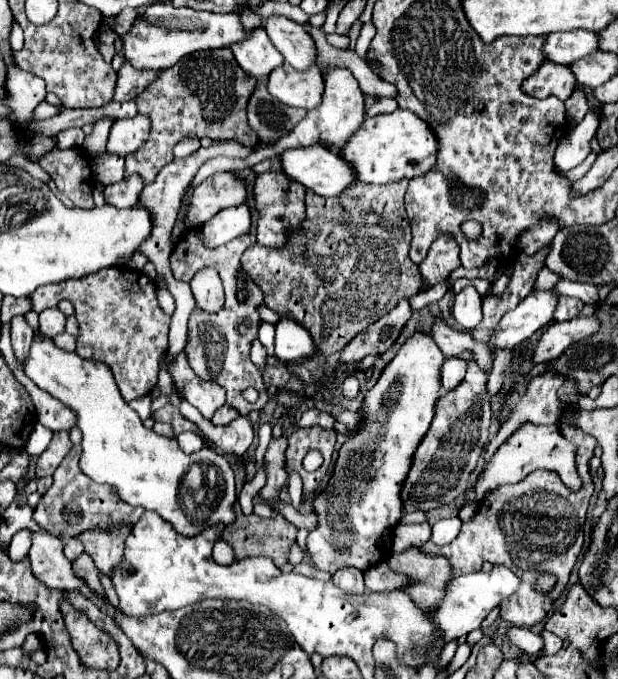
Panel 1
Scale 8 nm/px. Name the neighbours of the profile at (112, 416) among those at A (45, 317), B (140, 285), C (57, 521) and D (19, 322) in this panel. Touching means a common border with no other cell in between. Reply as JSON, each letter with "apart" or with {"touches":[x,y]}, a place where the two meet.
{"A":{"touches":[46,335]},"B":{"touches":[108,368]},"C":{"touches":[104,483]},"D":{"touches":[28,349]}}

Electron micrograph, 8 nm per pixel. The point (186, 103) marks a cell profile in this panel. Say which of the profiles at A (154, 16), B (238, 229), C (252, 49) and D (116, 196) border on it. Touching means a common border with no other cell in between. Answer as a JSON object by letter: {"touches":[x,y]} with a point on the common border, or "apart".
{"A":{"touches":[194,53]},"B":"apart","C":{"touches":[239,66]},"D":{"touches":[137,177]}}

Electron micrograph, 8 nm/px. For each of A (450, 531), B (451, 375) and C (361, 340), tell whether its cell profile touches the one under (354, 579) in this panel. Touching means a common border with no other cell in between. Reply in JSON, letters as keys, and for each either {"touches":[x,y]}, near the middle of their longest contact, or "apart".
{"A":"apart","B":"apart","C":"apart"}

